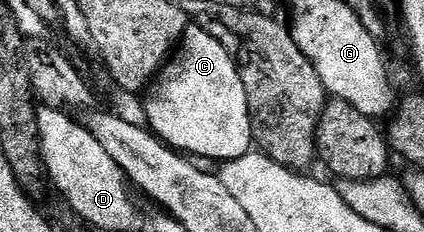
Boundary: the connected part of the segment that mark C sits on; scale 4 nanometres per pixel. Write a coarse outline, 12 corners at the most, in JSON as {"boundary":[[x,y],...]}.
{"boundary":[[198,25],[144,97],[148,128],[194,158],[254,144],[237,65]]}

